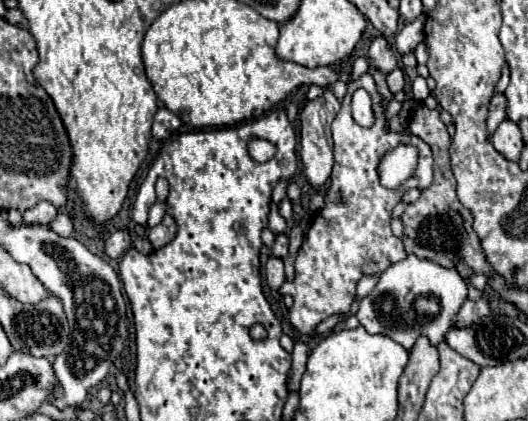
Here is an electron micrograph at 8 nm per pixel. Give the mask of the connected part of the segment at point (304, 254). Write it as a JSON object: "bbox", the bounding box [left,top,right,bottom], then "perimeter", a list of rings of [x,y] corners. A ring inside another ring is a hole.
{"bbox":[280,73,432,335],"perimeter":[[[370,73],[348,83],[348,93],[342,99],[342,109],[332,121],[332,139],[334,139],[334,169],[326,185],[326,205],[318,211],[310,227],[306,231],[304,243],[298,249],[294,259],[294,279],[286,279],[280,287],[280,293],[290,293],[294,297],[294,305],[290,309],[290,323],[302,335],[312,335],[314,327],[326,317],[340,313],[348,315],[350,305],[356,295],[356,283],[366,275],[380,275],[392,263],[398,263],[406,257],[404,243],[390,229],[392,209],[400,203],[402,195],[412,189],[426,189],[432,179],[432,151],[430,147],[416,135],[410,133],[392,133],[388,129],[388,121],[400,113],[402,103],[394,97],[384,105],[380,93],[376,91],[376,83]],[[356,89],[366,89],[372,97],[372,107],[376,113],[376,123],[370,129],[360,127],[350,115],[350,99]],[[404,141],[418,141],[420,161],[416,173],[398,189],[384,189],[378,179],[378,161],[384,153],[398,147]]]}

